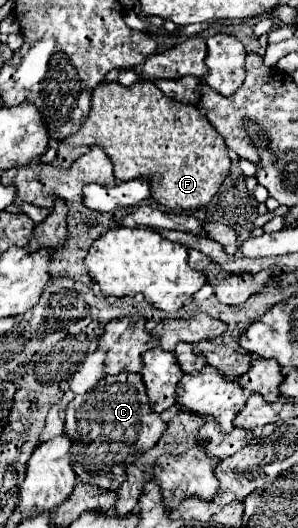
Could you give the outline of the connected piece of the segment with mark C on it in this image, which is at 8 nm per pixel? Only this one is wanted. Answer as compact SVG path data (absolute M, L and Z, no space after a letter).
M136 373L108 375L88 393L74 397L66 407L64 435L72 441L74 473L82 483L92 483L106 491L118 491L126 481L126 467L136 461L136 451L148 451L164 433L164 423L156 427L148 405L146 387Z

